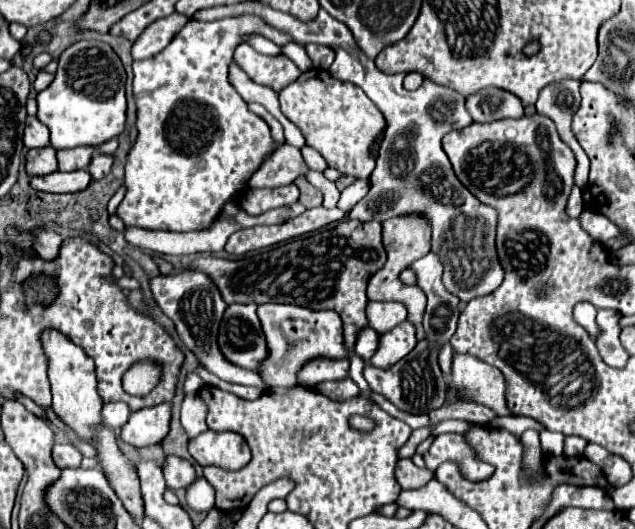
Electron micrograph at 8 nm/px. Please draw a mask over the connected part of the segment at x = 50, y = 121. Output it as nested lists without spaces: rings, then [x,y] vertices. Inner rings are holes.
[[[76,41],[58,59],[54,81],[38,93],[38,119],[50,129],[54,149],[72,149],[78,145],[98,147],[120,135],[126,121],[124,97],[126,73],[120,57],[104,41]]]

